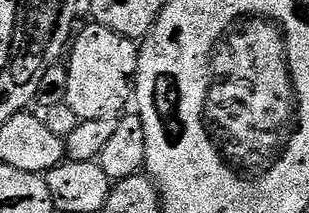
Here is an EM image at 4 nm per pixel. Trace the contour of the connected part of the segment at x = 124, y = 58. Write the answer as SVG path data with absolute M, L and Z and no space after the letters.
M94 21L74 36L69 47L67 69L67 104L82 121L85 119L115 119L128 110L135 89L135 74L139 69L139 48L136 40Z

